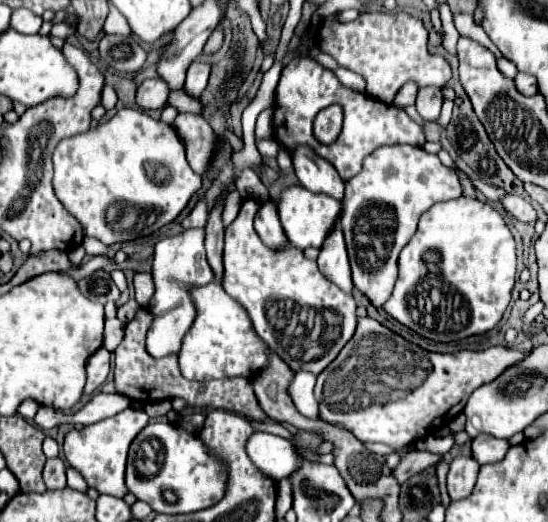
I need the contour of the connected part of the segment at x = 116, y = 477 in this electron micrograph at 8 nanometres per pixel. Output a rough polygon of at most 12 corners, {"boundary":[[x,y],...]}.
{"boundary":[[145,411],[71,429],[65,459],[89,487],[123,499]]}

